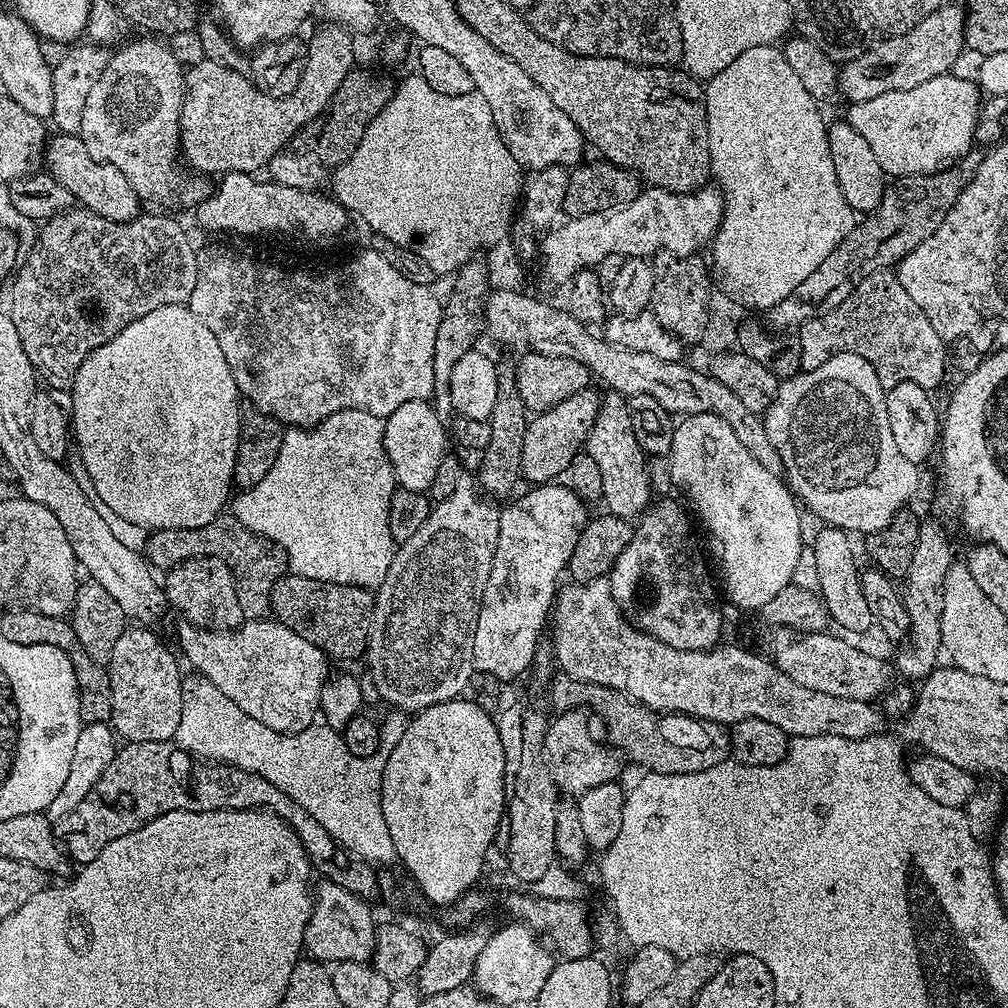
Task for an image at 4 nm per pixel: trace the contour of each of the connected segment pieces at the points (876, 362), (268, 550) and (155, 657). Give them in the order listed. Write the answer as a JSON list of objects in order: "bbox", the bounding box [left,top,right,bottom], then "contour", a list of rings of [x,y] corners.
[{"bbox":[798,269,948,391],"contour":[[[891,269],[870,274],[837,309],[804,323],[798,330],[798,338],[802,345],[803,371],[817,369],[823,362],[828,362],[840,353],[854,353],[866,358],[874,366],[878,380],[886,390],[898,386],[901,382],[914,381],[928,391],[935,391],[944,378],[946,362],[948,363],[947,343],[931,325],[914,298],[902,287],[901,280]]]},{"bbox":[142,514,289,621],"contour":[[[221,514],[206,526],[197,528],[158,528],[147,537],[142,549],[149,565],[156,570],[167,570],[186,562],[190,558],[213,556],[222,558],[236,579],[238,603],[244,611],[245,621],[262,620],[269,615],[272,606],[274,582],[278,582],[289,571],[288,558],[282,546],[254,534],[238,518]]]},{"bbox":[106,626,182,744],"contour":[[[148,626],[125,627],[122,638],[114,642],[112,657],[106,662],[110,690],[114,693],[110,727],[121,741],[130,744],[171,741],[178,722],[182,722],[181,661],[152,631]]]}]

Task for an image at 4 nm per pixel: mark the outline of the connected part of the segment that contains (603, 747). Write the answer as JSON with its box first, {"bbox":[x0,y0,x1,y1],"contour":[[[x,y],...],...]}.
{"bbox":[545,710,620,798],"contour":[[[573,710],[559,713],[548,725],[545,734],[545,750],[552,766],[553,778],[561,793],[569,797],[578,798],[586,790],[592,790],[594,786],[602,786],[619,781],[620,760],[619,751],[613,750],[607,743],[598,741],[592,737],[588,729],[589,713],[584,710]]]}

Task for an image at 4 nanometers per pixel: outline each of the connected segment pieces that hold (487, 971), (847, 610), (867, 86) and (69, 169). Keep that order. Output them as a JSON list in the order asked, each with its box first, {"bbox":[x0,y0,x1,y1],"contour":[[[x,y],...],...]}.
[{"bbox":[472,922,554,1006],"contour":[[[508,922],[505,928],[491,933],[482,954],[479,955],[477,966],[472,974],[474,986],[482,995],[489,1000],[495,1000],[500,1006],[504,1004],[531,1005],[539,998],[542,986],[550,977],[554,965],[552,956],[554,957],[553,949],[528,925]]]},{"bbox":[812,526,876,634],"contour":[[[824,526],[821,529],[812,541],[818,574],[818,594],[827,607],[831,621],[835,625],[837,623],[842,628],[841,631],[862,634],[873,629],[876,621],[862,592],[860,567],[858,568],[851,542],[853,539],[841,528]]]},{"bbox":[840,3,968,103],"contour":[[[945,3],[934,12],[928,15],[909,31],[895,33],[883,37],[882,41],[875,44],[871,43],[862,55],[858,58],[845,61],[840,71],[840,92],[842,96],[846,96],[846,100],[851,103],[858,101],[869,101],[871,98],[878,98],[881,94],[888,94],[895,90],[910,90],[916,86],[920,86],[923,82],[938,76],[947,75],[961,50],[965,49],[964,34],[968,30],[967,11],[960,5]]]},{"bbox":[46,134,142,222],"contour":[[[56,134],[49,139],[46,145],[46,171],[70,190],[73,201],[79,207],[102,214],[102,218],[110,218],[110,222],[126,222],[141,215],[142,201],[136,195],[134,186],[126,180],[126,174],[114,166],[90,158],[90,150],[86,150],[79,135]]]}]

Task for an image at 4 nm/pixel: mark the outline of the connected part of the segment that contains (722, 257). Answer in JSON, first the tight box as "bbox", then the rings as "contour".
{"bbox":[704,44,854,310],"contour":[[[771,44],[754,46],[738,58],[734,58],[734,62],[726,66],[726,70],[722,70],[707,81],[704,97],[708,115],[708,145],[712,159],[712,176],[724,194],[724,217],[710,245],[712,256],[716,259],[717,269],[715,268],[715,271],[718,273],[719,283],[720,280],[722,282],[720,284],[723,290],[742,304],[745,309],[767,310],[778,302],[782,302],[782,298],[786,298],[786,294],[790,294],[790,290],[794,290],[798,282],[806,282],[806,278],[810,278],[810,274],[814,274],[814,270],[818,270],[818,266],[826,262],[826,258],[836,249],[838,242],[842,242],[842,238],[846,238],[848,231],[854,227],[854,213],[846,202],[846,198],[842,196],[838,174],[835,173],[834,158],[830,158],[828,124],[823,114],[820,113],[821,105],[812,97],[810,90],[802,86],[798,74],[794,74],[794,70],[790,68],[790,62],[786,62],[783,51]]]}

